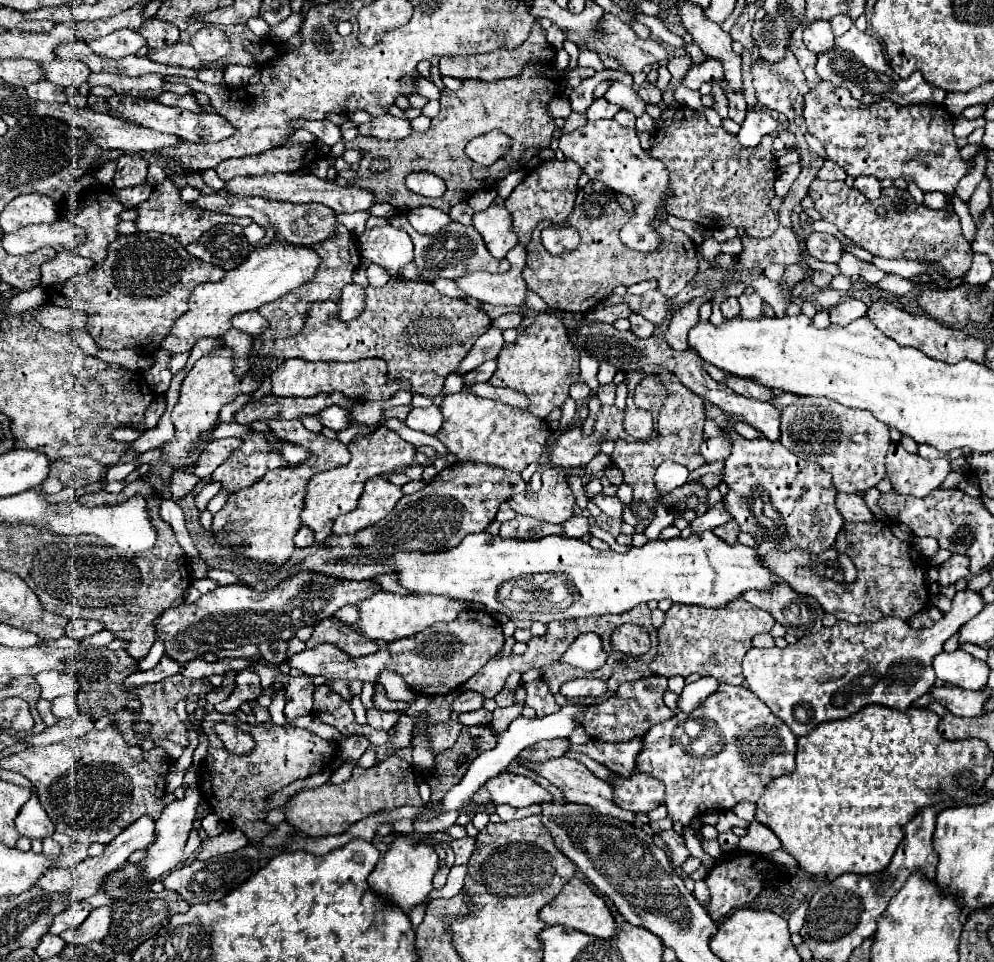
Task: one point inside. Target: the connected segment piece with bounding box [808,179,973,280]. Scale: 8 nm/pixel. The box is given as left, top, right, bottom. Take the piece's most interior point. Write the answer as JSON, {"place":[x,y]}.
{"place":[912,231]}

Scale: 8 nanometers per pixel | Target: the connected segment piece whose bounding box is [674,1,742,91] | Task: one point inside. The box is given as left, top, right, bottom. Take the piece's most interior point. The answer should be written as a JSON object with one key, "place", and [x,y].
{"place":[708,35]}

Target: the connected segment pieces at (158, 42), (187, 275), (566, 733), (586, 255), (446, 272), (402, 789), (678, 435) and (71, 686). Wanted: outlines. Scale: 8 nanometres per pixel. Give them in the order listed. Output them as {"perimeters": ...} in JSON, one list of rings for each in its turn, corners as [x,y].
{"perimeters":[[[[150,19],[138,33],[148,41],[148,47],[168,47],[178,41],[178,27],[172,23],[164,23],[158,19]]],[[[136,231],[132,235],[118,235],[118,239],[114,243],[110,243],[108,255],[102,263],[94,265],[88,273],[78,275],[78,277],[70,279],[68,283],[60,285],[58,289],[54,289],[50,293],[50,301],[56,303],[62,293],[62,301],[58,305],[86,311],[88,313],[86,331],[94,337],[94,341],[102,349],[132,349],[138,355],[152,355],[154,351],[158,351],[162,339],[166,339],[166,335],[170,333],[174,319],[178,319],[186,311],[190,291],[194,291],[194,287],[200,283],[222,279],[224,273],[226,271],[216,265],[210,265],[196,257],[190,257],[188,251],[184,249],[184,245],[178,243],[170,235]]],[[[566,703],[558,713],[552,713],[552,715],[546,715],[546,717],[534,717],[534,719],[528,719],[528,717],[516,717],[512,723],[510,723],[510,727],[498,737],[498,745],[494,747],[494,749],[490,749],[490,751],[484,751],[482,755],[478,755],[476,759],[474,759],[474,763],[470,765],[470,769],[466,771],[466,775],[462,777],[462,781],[458,783],[458,785],[454,785],[448,793],[446,793],[446,797],[442,799],[442,807],[440,809],[426,809],[422,815],[418,815],[416,819],[418,821],[430,821],[430,819],[436,819],[436,817],[440,817],[440,815],[444,815],[444,813],[448,813],[448,811],[466,811],[470,805],[472,805],[472,801],[470,801],[470,797],[490,779],[490,777],[496,777],[496,775],[500,775],[502,771],[506,771],[506,767],[510,765],[510,761],[514,761],[516,757],[518,757],[518,753],[522,751],[522,749],[526,749],[526,747],[532,747],[534,743],[538,743],[538,741],[542,741],[542,739],[566,739],[566,737],[570,737],[572,733],[574,733],[574,729],[578,727],[578,721],[574,719],[578,713],[582,713],[582,711],[586,711],[586,707],[588,705],[582,705],[582,703]]],[[[592,179],[586,187],[578,189],[574,211],[568,217],[568,223],[574,225],[582,237],[574,251],[554,257],[542,247],[540,231],[550,227],[548,221],[538,223],[538,227],[532,231],[532,241],[526,247],[528,259],[522,271],[528,289],[538,293],[548,307],[558,307],[574,313],[590,311],[592,305],[602,303],[618,285],[630,287],[648,279],[658,283],[658,291],[662,295],[676,297],[698,271],[698,257],[692,239],[680,231],[674,231],[666,221],[654,219],[654,229],[662,239],[662,247],[650,253],[630,251],[630,247],[620,241],[618,233],[632,215],[634,211],[624,211],[620,207],[618,197],[614,191],[610,191],[610,187]]],[[[398,213],[390,220],[384,217],[370,216],[366,223],[366,230],[372,229],[374,226],[389,225],[390,223],[393,227],[404,229],[412,235],[414,263],[418,265],[418,271],[426,281],[434,281],[436,277],[454,279],[464,271],[478,271],[480,269],[480,271],[488,271],[488,273],[506,273],[510,269],[508,259],[494,259],[490,255],[490,251],[486,251],[486,245],[482,243],[482,235],[478,235],[478,231],[472,225],[464,227],[460,223],[450,223],[442,231],[438,231],[436,235],[418,235],[408,222],[406,214]]],[[[390,755],[386,761],[370,767],[370,769],[352,769],[352,777],[340,785],[322,785],[314,789],[304,789],[296,793],[286,805],[286,821],[294,825],[294,829],[304,831],[308,837],[326,837],[326,835],[340,835],[352,823],[382,811],[382,809],[396,809],[402,805],[422,807],[424,801],[418,795],[418,785],[412,775],[412,767],[406,759],[398,755]]],[[[646,365],[644,373],[660,373],[662,381],[668,389],[668,401],[666,401],[666,407],[660,411],[660,419],[658,419],[658,437],[640,441],[640,443],[638,441],[630,443],[630,441],[618,439],[610,459],[612,459],[612,463],[616,461],[616,467],[624,473],[624,483],[628,483],[634,489],[632,503],[646,503],[652,513],[658,503],[662,503],[670,509],[676,505],[686,505],[690,509],[696,509],[700,503],[706,503],[706,499],[708,499],[708,489],[702,487],[700,481],[686,483],[670,493],[660,495],[658,487],[654,485],[654,473],[656,473],[656,467],[666,459],[674,461],[674,463],[682,463],[684,467],[688,467],[688,471],[696,471],[698,467],[706,465],[706,459],[702,459],[702,455],[700,455],[700,445],[706,441],[706,437],[704,437],[704,421],[706,421],[704,399],[694,395],[692,391],[688,391],[680,383],[680,379],[666,367]]],[[[42,671],[36,675],[36,681],[42,687],[42,699],[52,701],[60,695],[70,695],[78,691],[78,681],[76,677],[60,671]]]]}

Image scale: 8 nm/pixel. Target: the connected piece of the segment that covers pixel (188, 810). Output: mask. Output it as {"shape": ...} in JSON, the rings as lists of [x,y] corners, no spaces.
{"shape":[[[192,785],[186,789],[186,795],[182,799],[176,799],[174,803],[170,803],[160,819],[156,821],[156,835],[158,839],[148,847],[148,855],[140,861],[140,865],[144,867],[144,877],[146,879],[160,879],[164,873],[170,873],[180,861],[182,861],[182,853],[184,853],[184,845],[186,845],[186,839],[188,839],[188,833],[192,829],[192,821],[196,817],[196,807],[200,805],[202,801],[202,793],[200,793],[200,787],[198,785]]]}

